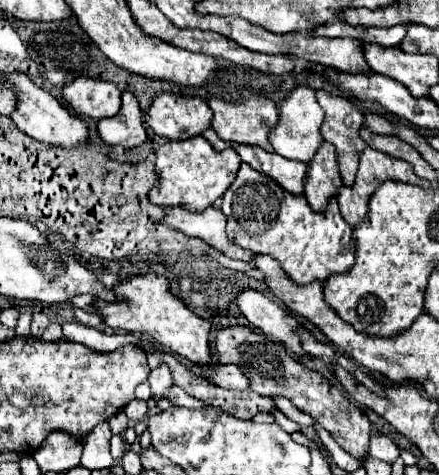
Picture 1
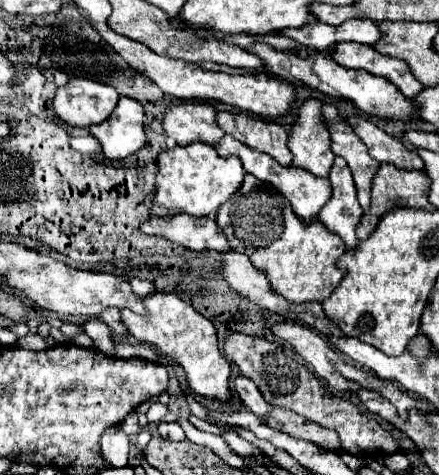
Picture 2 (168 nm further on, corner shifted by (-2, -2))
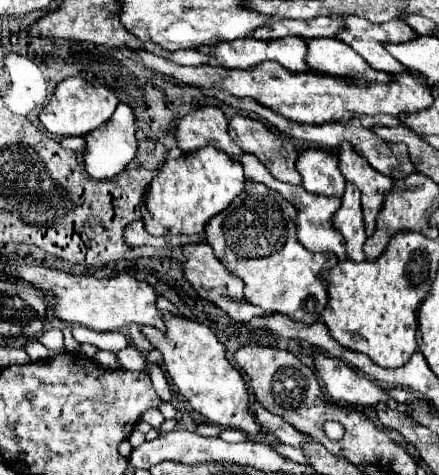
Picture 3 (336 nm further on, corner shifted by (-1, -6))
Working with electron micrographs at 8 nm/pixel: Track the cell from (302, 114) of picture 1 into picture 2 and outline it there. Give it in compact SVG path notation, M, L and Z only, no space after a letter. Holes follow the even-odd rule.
M317 99L305 101L299 109L299 119L289 133L287 147L293 153L293 165L317 177L329 177L333 165L331 137L323 127L321 103Z

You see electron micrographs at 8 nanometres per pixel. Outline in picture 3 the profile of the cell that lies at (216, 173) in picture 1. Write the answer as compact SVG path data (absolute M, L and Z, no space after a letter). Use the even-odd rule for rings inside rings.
M202 147L190 153L182 153L176 159L168 159L146 189L146 231L150 235L202 233L210 217L224 211L232 199L240 195L240 191L244 191L242 165L230 161L230 157L222 151L214 147Z

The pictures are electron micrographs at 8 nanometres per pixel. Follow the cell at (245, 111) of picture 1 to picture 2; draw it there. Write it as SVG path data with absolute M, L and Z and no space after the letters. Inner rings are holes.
M217 113L219 127L251 149L271 155L279 165L291 167L293 155L287 149L287 131L275 123L249 113Z

